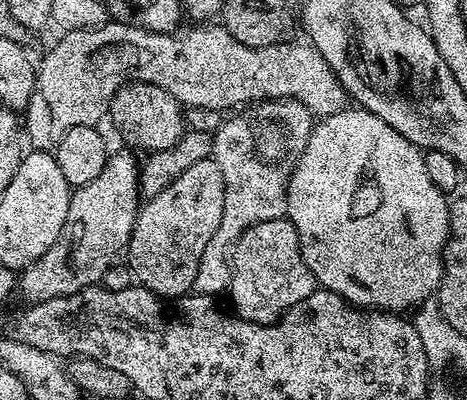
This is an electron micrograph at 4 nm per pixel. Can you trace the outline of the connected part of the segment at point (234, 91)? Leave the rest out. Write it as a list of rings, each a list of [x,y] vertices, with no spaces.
[[[107,21],[102,24],[100,27],[89,27],[88,29],[80,29],[79,31],[68,31],[62,34],[59,34],[58,44],[55,45],[54,48],[51,49],[50,52],[47,53],[46,56],[43,57],[42,63],[37,64],[36,74],[34,77],[34,88],[32,89],[32,97],[28,101],[28,105],[26,106],[26,110],[24,112],[24,135],[28,140],[29,146],[33,148],[35,151],[50,151],[51,149],[58,146],[58,142],[62,139],[62,135],[64,133],[68,133],[68,129],[76,129],[76,125],[88,125],[89,127],[98,127],[101,124],[101,119],[105,120],[107,118],[110,102],[112,101],[112,97],[116,92],[120,90],[121,87],[126,87],[130,83],[147,83],[148,85],[156,85],[160,89],[164,89],[168,93],[172,93],[172,97],[176,97],[176,101],[182,104],[183,108],[190,109],[190,107],[199,107],[202,111],[226,111],[229,112],[231,109],[229,107],[234,107],[237,103],[242,103],[241,105],[257,105],[263,101],[269,101],[271,99],[295,99],[296,101],[300,101],[300,105],[304,105],[310,110],[310,114],[315,117],[325,117],[327,115],[335,115],[336,113],[340,113],[341,111],[347,110],[351,106],[352,100],[349,92],[346,91],[344,85],[341,84],[341,81],[338,79],[336,73],[332,71],[330,66],[328,65],[328,61],[324,61],[324,57],[320,57],[320,53],[318,50],[313,47],[309,42],[301,41],[302,43],[286,43],[287,41],[279,41],[273,43],[272,45],[268,45],[267,47],[249,47],[248,45],[244,45],[240,41],[236,41],[236,37],[232,37],[230,34],[226,32],[225,26],[217,25],[218,27],[210,27],[214,25],[190,25],[194,27],[186,27],[183,26],[181,29],[173,32],[173,33],[152,33],[151,31],[145,31],[144,29],[140,29],[139,27],[133,27],[131,23],[120,23],[117,21]]]

